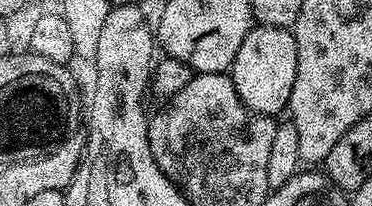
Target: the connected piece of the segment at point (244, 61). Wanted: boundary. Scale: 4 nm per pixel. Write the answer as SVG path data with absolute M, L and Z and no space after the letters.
M258 25L240 43L236 59L230 64L228 76L236 87L236 95L251 113L274 117L290 103L292 83L296 83L296 51L298 44L290 29Z

